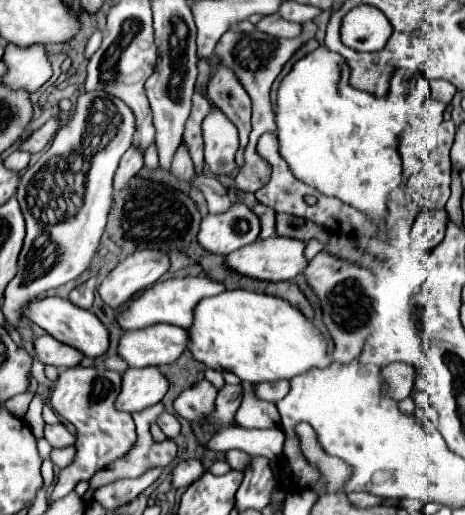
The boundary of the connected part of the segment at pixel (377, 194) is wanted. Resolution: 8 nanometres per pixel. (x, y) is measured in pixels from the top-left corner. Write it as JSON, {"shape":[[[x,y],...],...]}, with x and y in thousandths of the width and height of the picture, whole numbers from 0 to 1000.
{"shape":[[[686,91],[643,115],[622,146],[604,157],[596,181],[596,270],[600,293],[617,313],[630,340],[690,371],[695,379],[725,383],[751,394],[763,406],[776,406],[806,433],[824,433],[824,417],[832,410],[832,386],[845,367],[862,359],[867,320],[854,293],[858,262],[875,243],[880,200],[875,200],[875,157],[871,177],[845,184],[837,177],[832,188],[802,188],[785,177],[751,169],[751,130],[729,103],[708,99],[703,91]]]}

